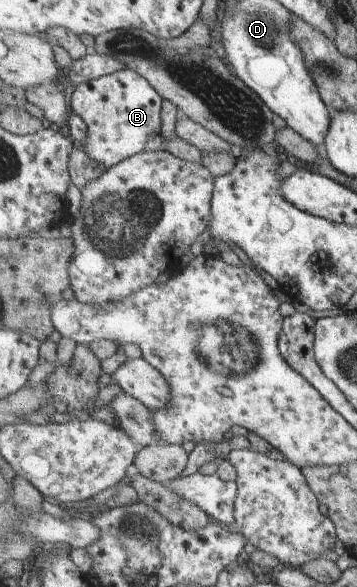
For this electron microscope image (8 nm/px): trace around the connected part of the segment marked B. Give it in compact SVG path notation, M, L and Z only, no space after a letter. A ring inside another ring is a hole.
M118 70L80 84L71 96L70 107L88 126L81 147L106 169L140 152L162 149L162 98L150 81L136 70Z

